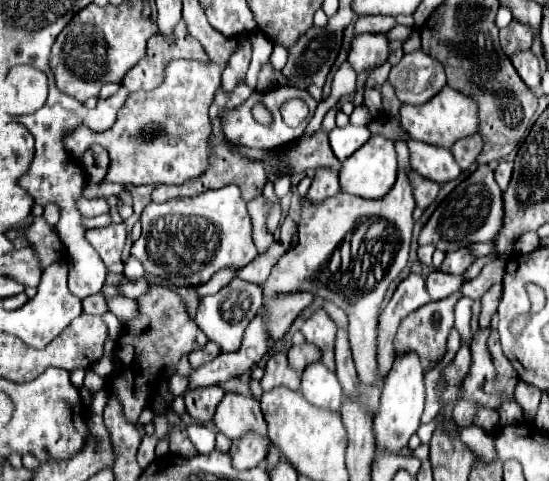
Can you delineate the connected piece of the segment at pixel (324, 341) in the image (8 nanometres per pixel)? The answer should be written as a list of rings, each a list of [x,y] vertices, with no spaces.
[[[317,310],[313,316],[309,316],[303,322],[301,332],[303,332],[307,342],[311,342],[311,344],[315,344],[315,346],[319,346],[323,350],[321,362],[325,362],[325,366],[335,370],[335,366],[333,366],[333,344],[335,344],[337,326],[329,318],[329,314],[325,310]]]

